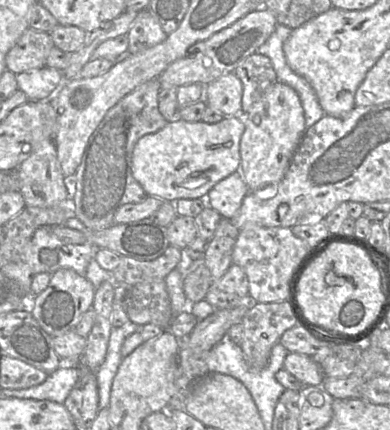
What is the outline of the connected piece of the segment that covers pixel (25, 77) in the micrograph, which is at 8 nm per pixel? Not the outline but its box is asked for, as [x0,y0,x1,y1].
[16,66,61,101]

